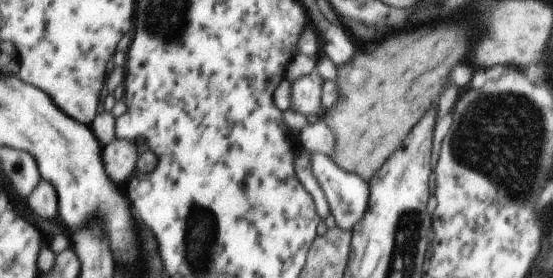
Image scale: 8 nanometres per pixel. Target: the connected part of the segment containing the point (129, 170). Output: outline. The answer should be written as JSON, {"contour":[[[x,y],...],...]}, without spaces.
{"contour":[[[115,140],[105,148],[105,166],[119,170],[119,182],[127,182],[139,162],[139,146],[135,140]]]}

